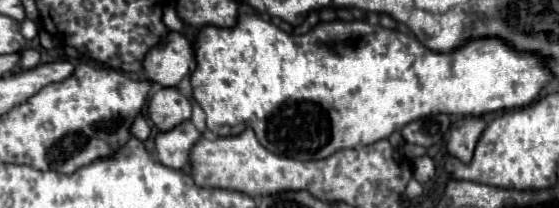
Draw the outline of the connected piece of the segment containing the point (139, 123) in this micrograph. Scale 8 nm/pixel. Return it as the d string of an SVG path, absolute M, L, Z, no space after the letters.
M143 115L135 117L135 121L133 121L133 125L131 125L131 133L133 133L137 139L141 139L141 141L145 141L145 139L149 137L151 127L149 127L149 123L145 121L145 117L143 117Z

